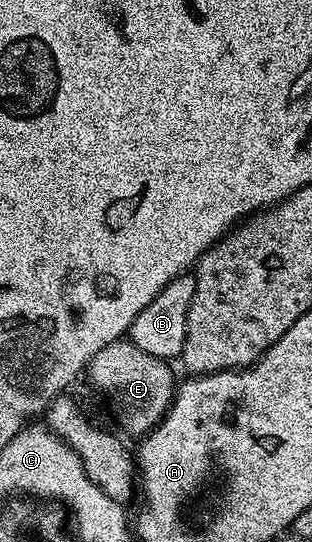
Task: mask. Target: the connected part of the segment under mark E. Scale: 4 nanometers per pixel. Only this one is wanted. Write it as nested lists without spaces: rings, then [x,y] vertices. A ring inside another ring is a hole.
[[[122,338],[103,346],[103,350],[91,358],[87,377],[109,399],[109,408],[118,426],[134,438],[140,438],[146,436],[173,405],[173,367],[170,361],[155,358],[155,354],[146,354],[129,339]]]

